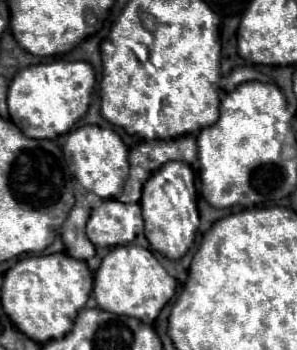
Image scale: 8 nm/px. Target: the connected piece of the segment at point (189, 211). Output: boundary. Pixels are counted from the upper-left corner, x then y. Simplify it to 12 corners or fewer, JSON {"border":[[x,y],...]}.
{"border":[[164,163],[142,189],[150,247],[180,259],[200,225],[192,168]]}

